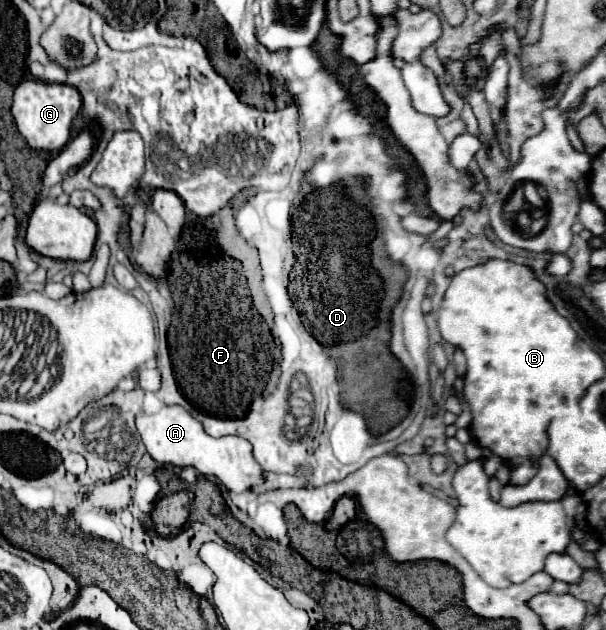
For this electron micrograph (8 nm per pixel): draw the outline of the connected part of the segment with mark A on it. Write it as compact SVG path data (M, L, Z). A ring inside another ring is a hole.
M162 406L156 414L140 412L136 416L136 426L148 454L160 464L194 466L204 476L218 476L230 492L244 492L262 482L262 468L254 460L252 444L248 440L240 436L212 438L204 426L200 426L200 420L192 418L184 406Z

